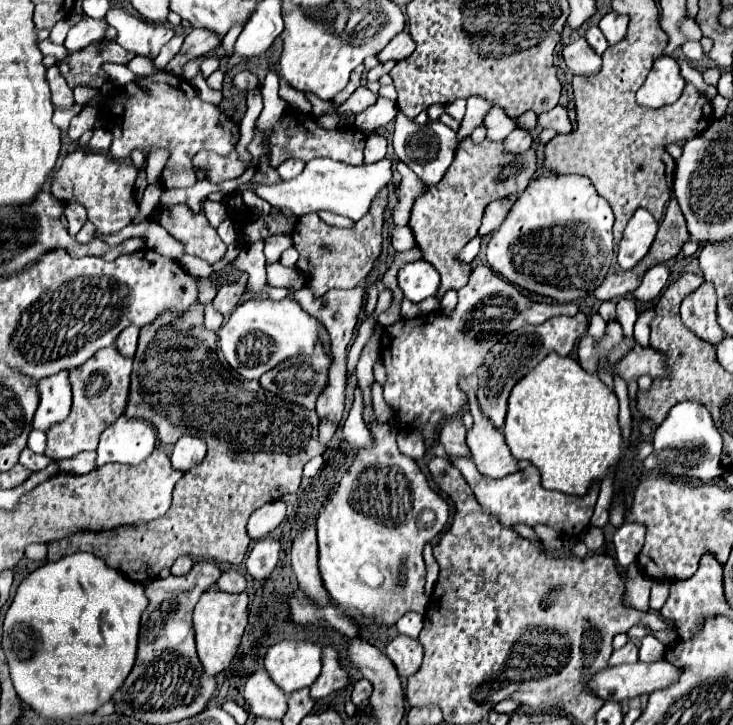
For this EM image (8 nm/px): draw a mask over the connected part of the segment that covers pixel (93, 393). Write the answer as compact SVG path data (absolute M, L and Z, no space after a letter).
M106 347L104 351L98 351L88 363L82 367L76 367L70 371L70 385L72 385L72 411L68 419L54 425L48 435L48 447L46 453L52 459L68 459L74 457L80 451L94 451L98 447L100 433L116 421L124 413L126 399L128 399L128 387L130 387L130 371L132 371L132 359L124 359L116 347Z

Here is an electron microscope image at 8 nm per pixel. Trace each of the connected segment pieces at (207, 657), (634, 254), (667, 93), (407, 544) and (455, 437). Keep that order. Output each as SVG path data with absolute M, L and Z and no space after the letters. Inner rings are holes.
M206 591L194 607L194 633L196 633L196 651L204 673L216 675L230 667L244 627L248 623L248 595L246 593L222 593Z
M638 209L624 229L624 237L620 241L618 265L622 269L632 269L640 259L648 253L658 231L658 221L644 209Z
M664 55L656 59L648 79L638 89L638 103L648 109L660 109L674 103L684 91L684 77L680 75L680 65L674 57Z
M372 335L356 367L358 385L362 387L366 403L364 421L376 437L376 445L356 455L334 497L318 517L318 563L324 587L340 607L356 611L378 625L394 625L408 611L426 611L426 565L422 549L444 529L450 517L450 507L432 487L428 487L428 479L416 461L398 451L396 429L388 423L374 423L370 385L374 381L372 367L378 355L380 341ZM402 573L406 575L406 581L400 579Z
M460 417L444 421L440 427L440 443L446 449L446 455L456 457L470 457L468 445L466 445L466 427Z

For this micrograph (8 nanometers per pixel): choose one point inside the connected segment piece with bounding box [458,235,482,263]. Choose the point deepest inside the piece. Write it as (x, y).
(472, 248)

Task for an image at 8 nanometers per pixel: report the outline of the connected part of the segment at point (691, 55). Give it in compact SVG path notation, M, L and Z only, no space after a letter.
M688 41L688 43L684 43L684 45L682 45L682 51L684 51L684 55L686 55L688 59L694 59L694 61L704 59L704 53L702 53L702 47L700 47L698 41Z

